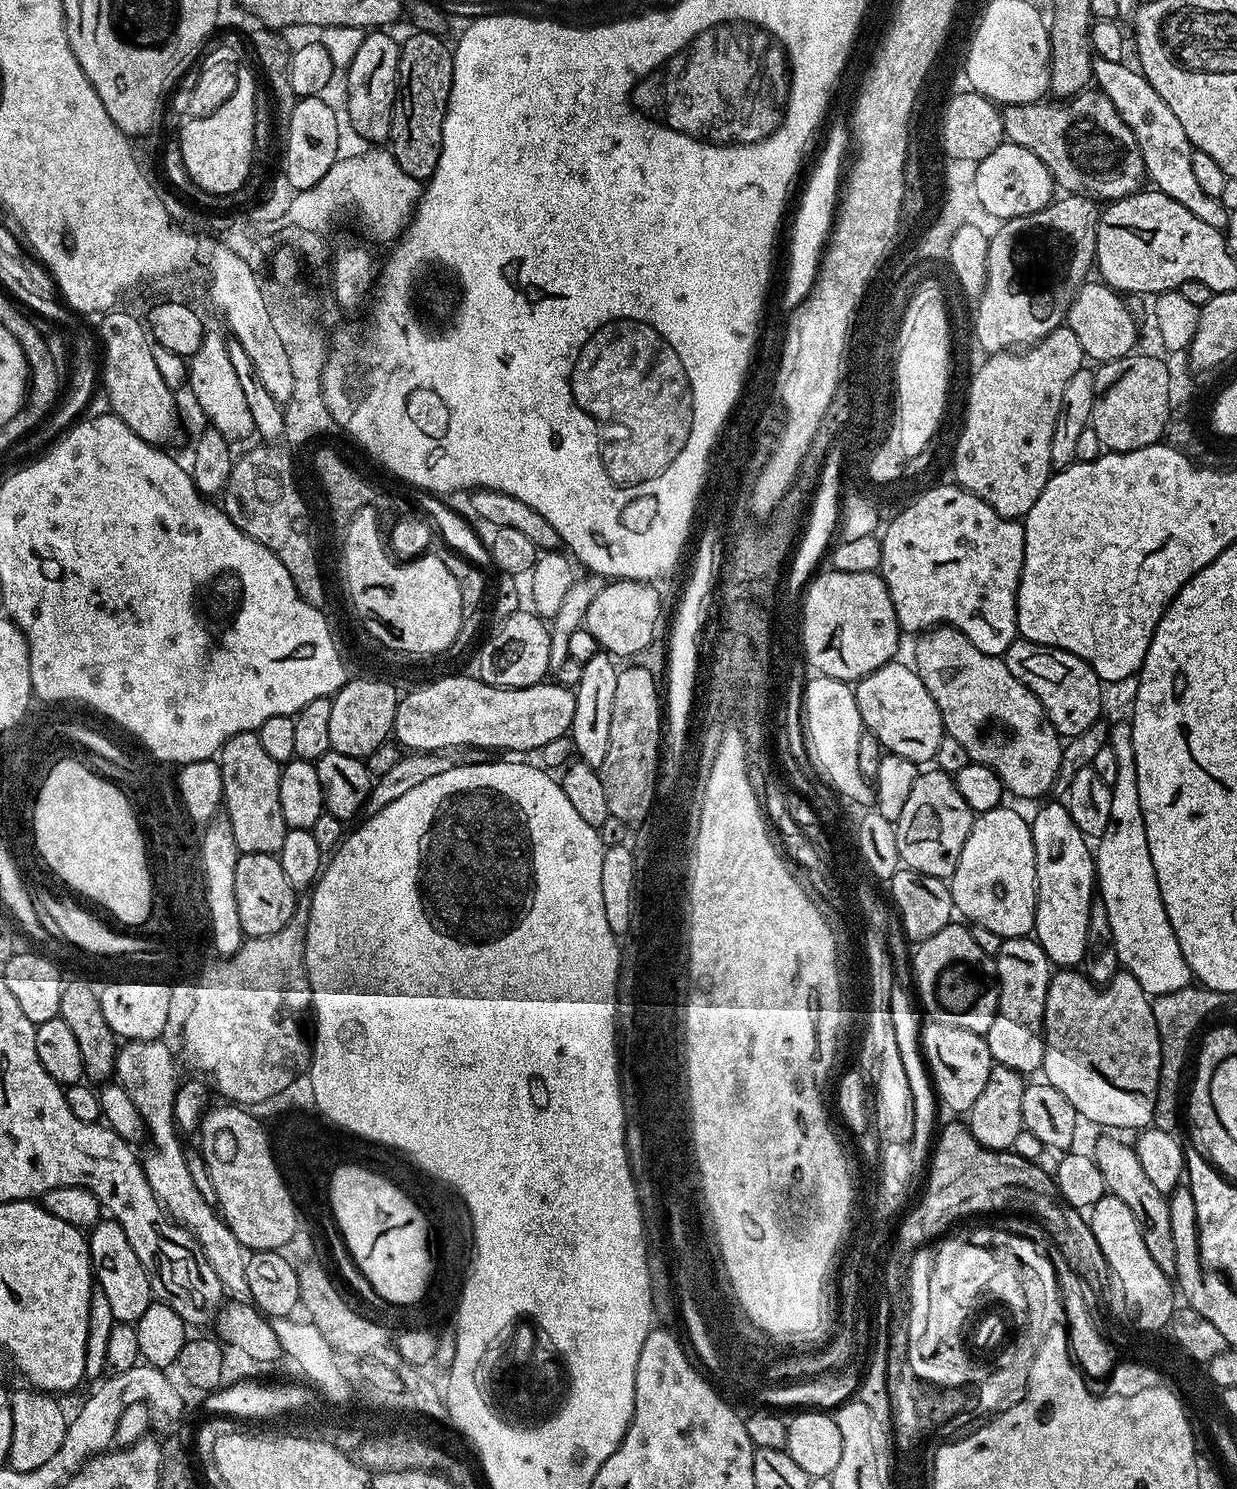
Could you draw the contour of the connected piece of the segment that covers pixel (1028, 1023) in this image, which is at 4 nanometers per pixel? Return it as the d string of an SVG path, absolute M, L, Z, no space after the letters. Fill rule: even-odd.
M1028 936L1001 939L994 959L1000 997L996 1017L986 1035L990 1054L995 1063L1021 1074L1029 1074L1044 1063L1044 1011L1054 968L1040 943Z

